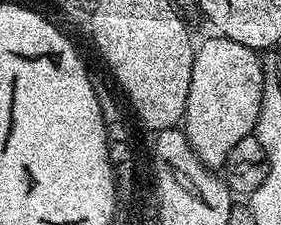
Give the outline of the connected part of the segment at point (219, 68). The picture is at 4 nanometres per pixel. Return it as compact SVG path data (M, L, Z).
M211 34L204 44L196 47L193 78L189 78L189 98L185 102L181 127L196 158L209 169L222 169L229 150L255 131L265 83L259 56L256 49L218 34Z

